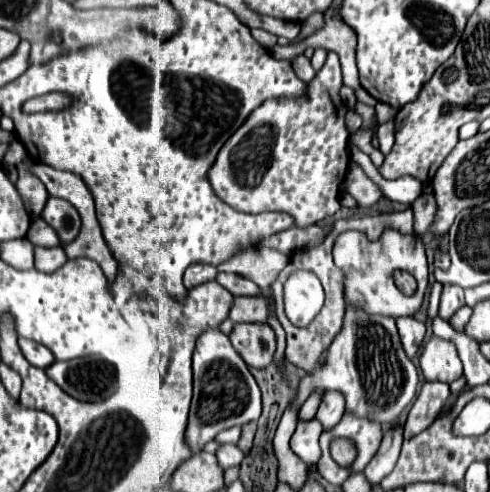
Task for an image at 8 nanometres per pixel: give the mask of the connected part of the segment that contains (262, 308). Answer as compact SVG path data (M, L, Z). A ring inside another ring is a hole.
M235 297L229 319L233 323L265 323L267 321L265 297Z

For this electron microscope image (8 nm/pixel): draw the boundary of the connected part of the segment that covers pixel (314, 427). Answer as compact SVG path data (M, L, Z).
M309 419L309 421L299 421L297 429L291 437L291 449L293 453L307 465L307 467L315 467L319 457L321 457L321 449L319 449L319 435L321 435L321 423L317 419Z

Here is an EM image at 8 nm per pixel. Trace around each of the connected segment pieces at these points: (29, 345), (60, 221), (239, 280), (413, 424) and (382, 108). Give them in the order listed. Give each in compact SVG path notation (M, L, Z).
M19 337L19 349L21 349L23 357L27 361L31 361L31 365L35 365L35 367L45 369L45 367L49 367L53 363L53 353L47 347L43 347L41 343Z
M49 197L45 203L45 209L41 217L55 229L55 233L61 237L61 245L67 245L73 241L81 229L81 219L77 209L59 197Z
M219 273L219 275L217 275L217 281L219 281L227 291L231 291L233 295L261 295L261 289L259 289L253 281L241 277L241 275Z
M425 383L409 411L409 417L405 423L405 439L427 429L439 417L449 395L451 391L447 383Z
M377 103L375 105L375 115L377 115L377 121L381 125L381 123L387 123L387 121L393 121L397 111L393 107L389 107L387 103Z

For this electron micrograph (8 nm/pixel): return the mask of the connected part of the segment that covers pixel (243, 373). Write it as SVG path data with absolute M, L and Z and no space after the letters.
M207 329L197 337L193 353L193 403L187 425L187 443L193 453L201 451L207 441L223 429L257 421L261 415L261 391L247 363L235 353L229 337L219 329Z

